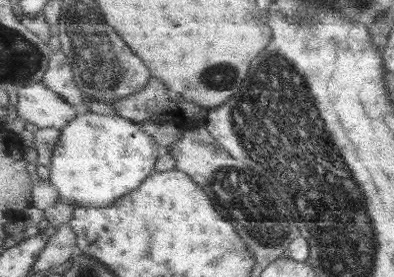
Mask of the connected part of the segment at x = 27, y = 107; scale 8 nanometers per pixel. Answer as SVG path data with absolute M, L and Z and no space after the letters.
M43 82L24 86L17 97L17 115L41 128L64 129L81 112Z

